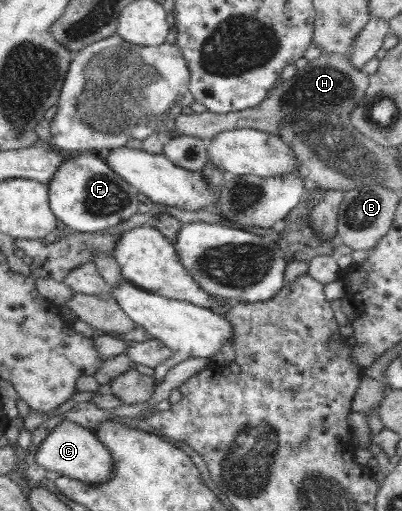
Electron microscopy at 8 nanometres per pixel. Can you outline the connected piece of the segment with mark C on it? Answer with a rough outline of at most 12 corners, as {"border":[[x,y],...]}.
{"border":[[68,419],[34,456],[47,471],[87,484],[114,476],[111,452]]}

